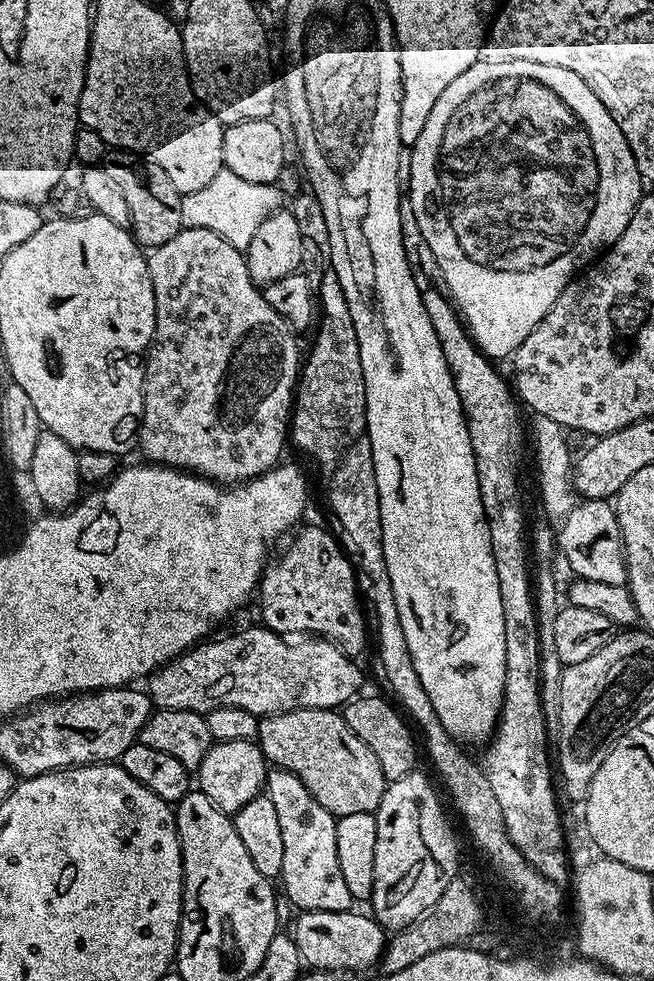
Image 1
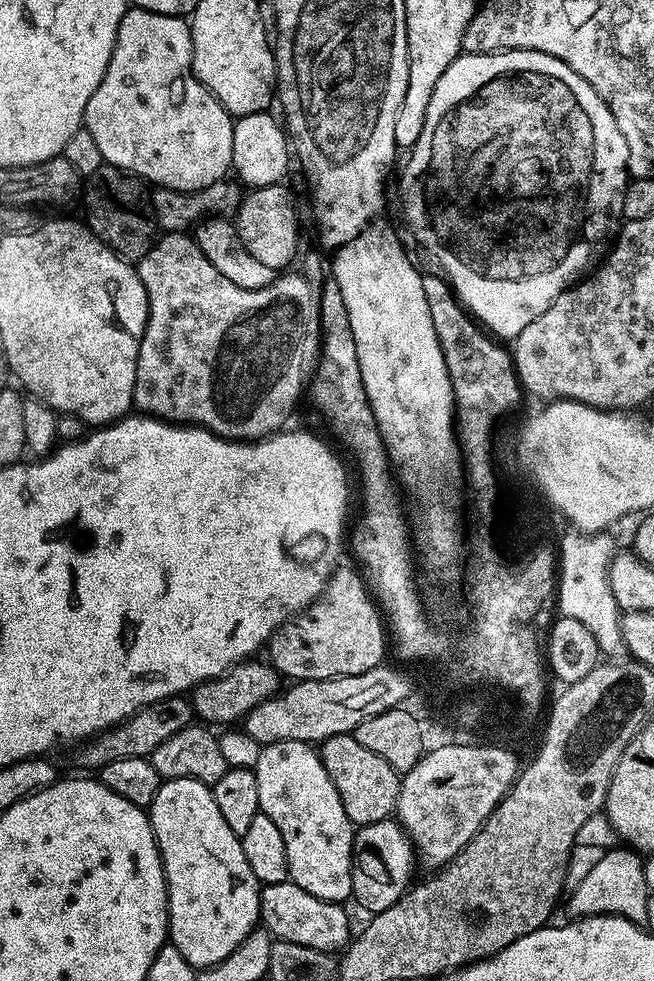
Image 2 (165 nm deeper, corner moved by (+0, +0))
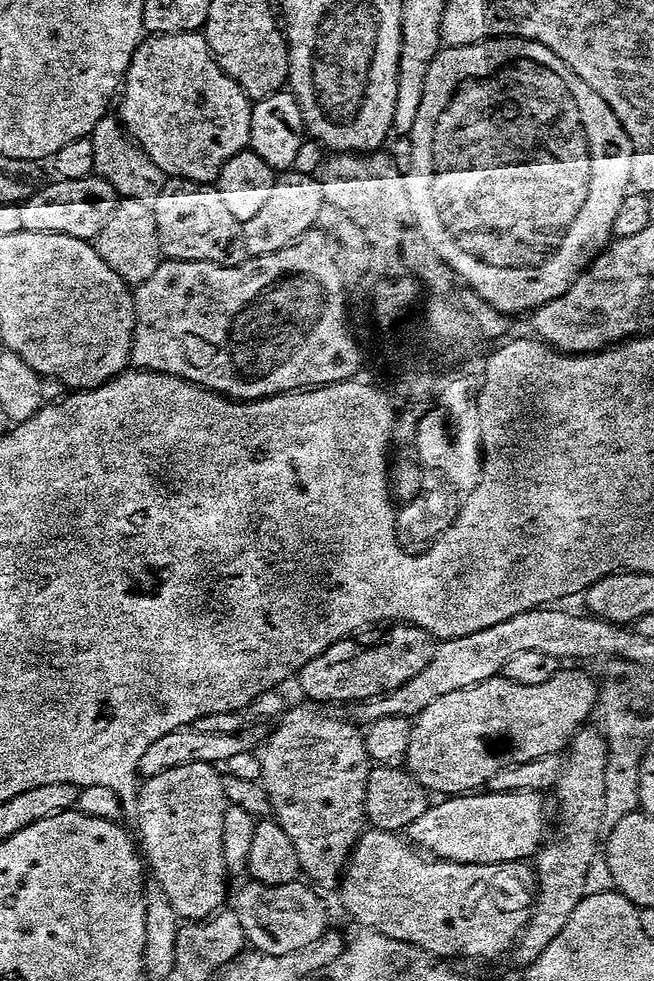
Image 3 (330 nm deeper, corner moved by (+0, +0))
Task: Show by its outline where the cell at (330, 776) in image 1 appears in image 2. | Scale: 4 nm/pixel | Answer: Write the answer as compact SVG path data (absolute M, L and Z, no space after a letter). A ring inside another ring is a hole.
M352 734L325 740L319 745L318 751L330 774L330 782L334 782L342 798L343 809L354 826L373 824L395 813L402 776L394 770L394 766L390 766L390 762L366 750L366 746L362 746L362 742L358 742Z

